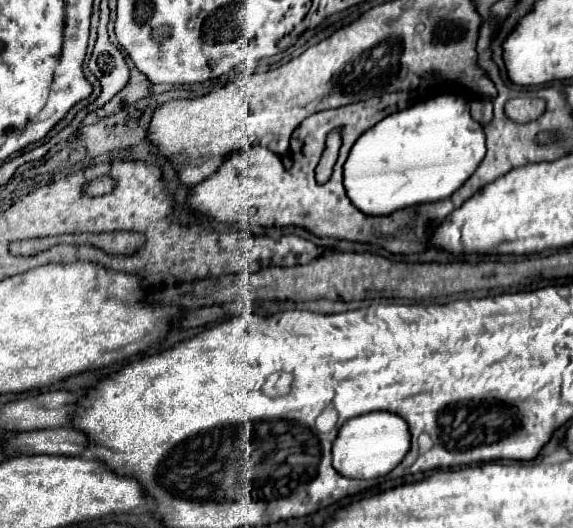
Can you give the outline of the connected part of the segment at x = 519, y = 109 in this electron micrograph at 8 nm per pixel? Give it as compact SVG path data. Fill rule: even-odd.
M515 98L515 100L509 100L509 102L505 104L505 114L507 114L507 118L511 118L513 122L527 124L527 122L537 120L537 118L545 112L545 108L547 108L545 100Z

